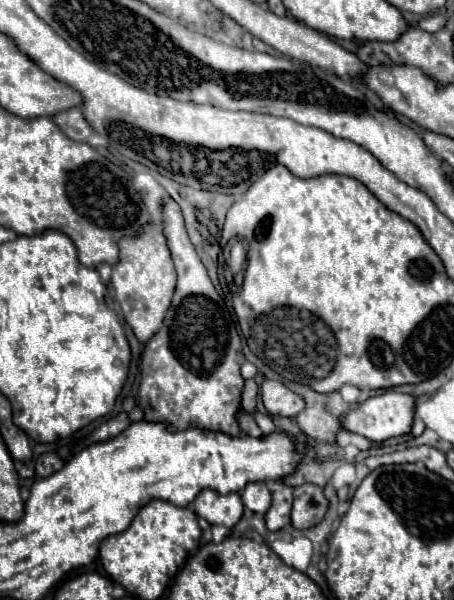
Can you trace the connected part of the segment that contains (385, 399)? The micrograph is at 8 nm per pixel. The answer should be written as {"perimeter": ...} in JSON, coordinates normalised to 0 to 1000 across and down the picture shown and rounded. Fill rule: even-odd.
{"perimeter":[[[855,650],[837,660],[811,663],[789,680],[771,683],[762,693],[753,693],[753,707],[767,720],[784,720],[784,723],[797,723],[815,733],[841,737],[841,733],[863,730],[863,727],[899,723],[907,717],[907,707],[912,707],[912,683],[916,683],[916,663],[912,660]]]}

